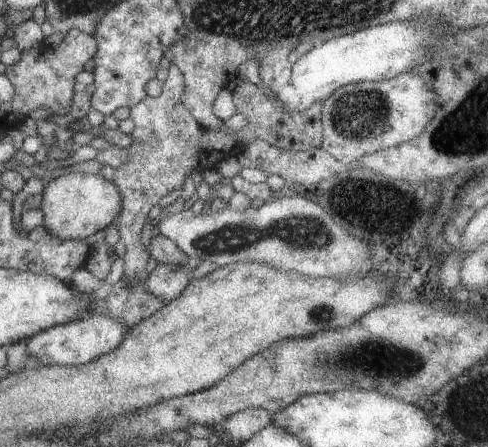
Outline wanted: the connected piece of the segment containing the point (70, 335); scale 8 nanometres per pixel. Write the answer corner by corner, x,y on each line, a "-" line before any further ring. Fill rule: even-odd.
96,312
84,318
82,321
73,321
66,325
56,325
46,331
38,332
29,338
26,338
26,355
31,360
32,357
38,361
38,366
63,365
64,367
84,365
94,361
94,358
110,353
115,347
118,347
126,333
131,327
126,327
120,321
110,319
104,313

